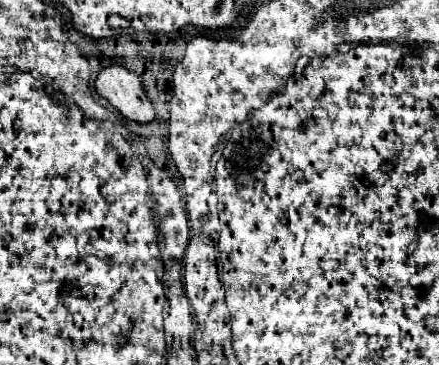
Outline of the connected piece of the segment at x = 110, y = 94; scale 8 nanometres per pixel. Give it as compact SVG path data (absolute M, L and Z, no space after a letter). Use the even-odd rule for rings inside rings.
M123 65L103 69L95 81L95 89L127 119L139 123L149 123L155 119L155 109L143 89L141 77Z

